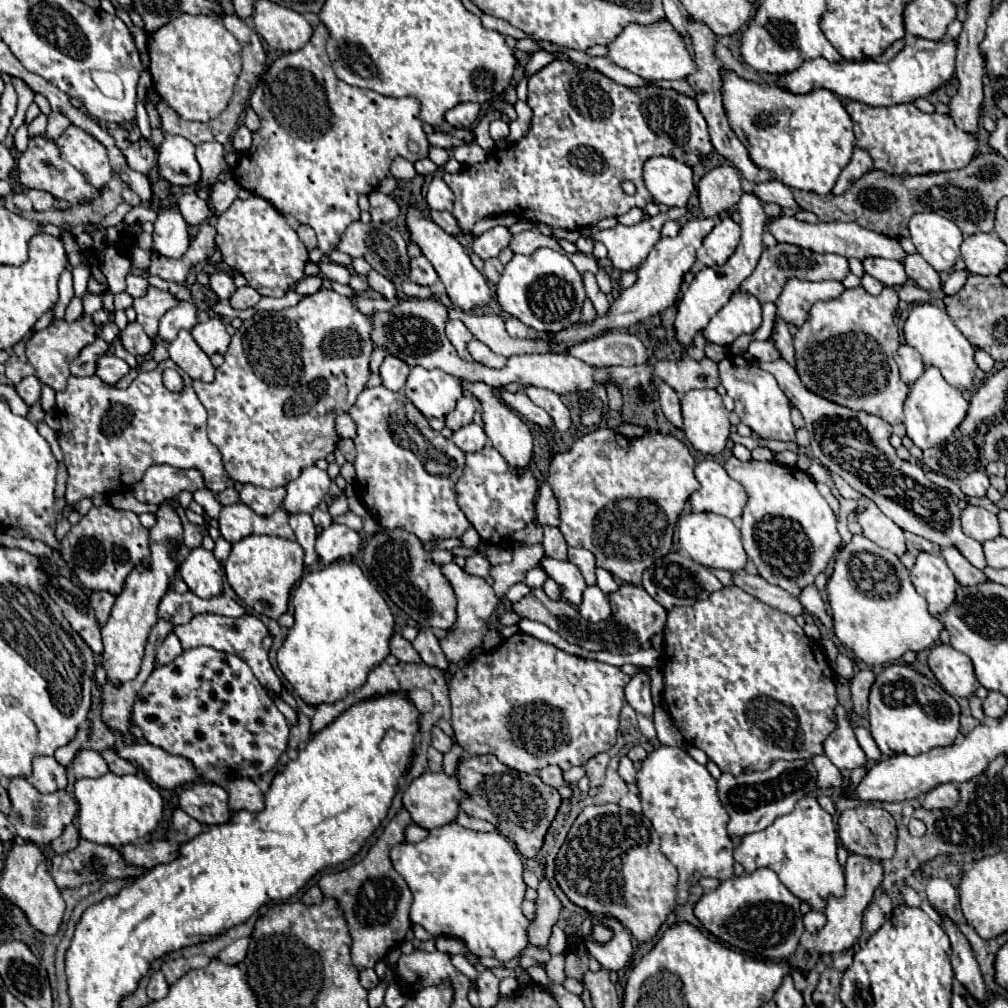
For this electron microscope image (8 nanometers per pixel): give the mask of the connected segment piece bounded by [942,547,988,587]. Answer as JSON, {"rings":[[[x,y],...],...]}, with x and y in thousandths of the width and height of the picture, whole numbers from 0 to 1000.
{"rings":[[[938,543],[938,545],[935,545],[935,553],[938,555],[940,563],[944,564],[944,568],[946,568],[946,572],[948,572],[948,576],[952,580],[962,580],[964,582],[964,580],[970,580],[970,578],[978,578],[980,576],[980,572],[972,564],[968,564],[962,557],[958,557],[952,551],[950,545]]]}

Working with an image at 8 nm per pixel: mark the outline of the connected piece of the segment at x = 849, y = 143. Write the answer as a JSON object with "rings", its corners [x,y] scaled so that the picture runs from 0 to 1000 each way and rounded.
{"rings":[[[716,70],[716,80],[722,120],[744,146],[746,160],[766,170],[770,178],[778,178],[786,188],[821,193],[833,170],[841,164],[849,144],[845,118],[833,102],[833,96],[821,88],[788,94],[772,84],[756,86],[722,70]]]}

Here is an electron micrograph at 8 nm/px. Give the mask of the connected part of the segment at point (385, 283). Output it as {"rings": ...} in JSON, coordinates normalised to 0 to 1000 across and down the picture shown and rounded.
{"rings":[[[371,267],[365,271],[365,283],[375,289],[377,293],[381,293],[383,297],[391,297],[393,295],[393,285],[389,279],[385,279],[383,275],[379,275],[377,271],[373,271]]]}

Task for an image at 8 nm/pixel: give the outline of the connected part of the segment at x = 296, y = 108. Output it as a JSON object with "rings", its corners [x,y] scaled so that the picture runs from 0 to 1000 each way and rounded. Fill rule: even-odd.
{"rings":[[[315,23],[310,39],[296,51],[282,53],[258,78],[248,96],[248,106],[258,116],[258,128],[250,132],[250,146],[238,154],[232,168],[232,180],[244,189],[270,201],[280,213],[290,213],[298,221],[308,223],[315,233],[315,245],[325,253],[341,227],[357,217],[355,195],[373,189],[375,180],[387,176],[387,162],[393,154],[413,160],[425,154],[425,136],[417,120],[417,100],[413,96],[381,96],[369,88],[349,88],[337,80],[329,68],[323,53],[325,29]],[[405,142],[413,142],[415,150],[409,152]]]}

